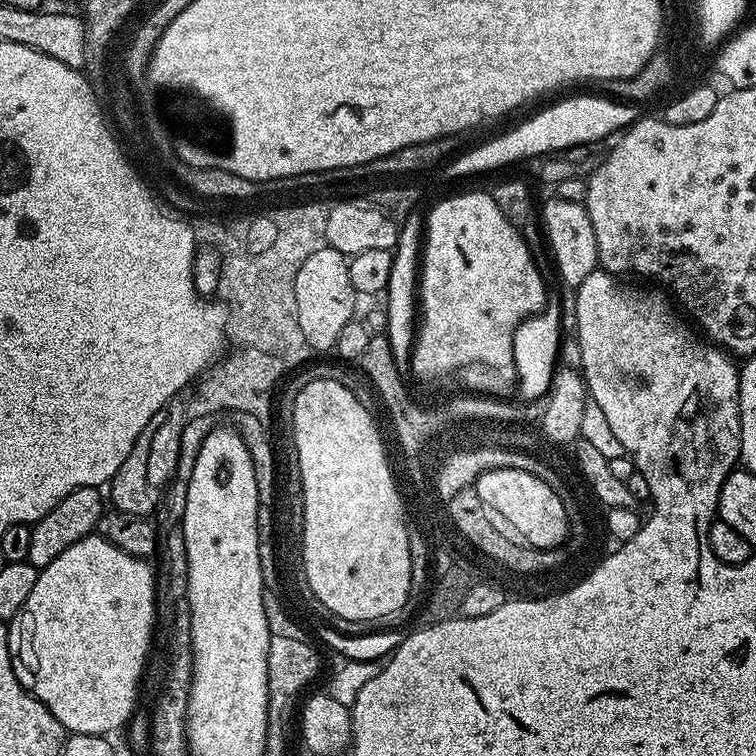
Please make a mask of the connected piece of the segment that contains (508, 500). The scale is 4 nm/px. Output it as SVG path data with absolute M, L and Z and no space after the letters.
M492 468L479 477L474 483L474 493L486 506L498 510L526 542L535 548L558 548L568 540L570 533L565 507L562 499L554 489L533 473L520 469Z

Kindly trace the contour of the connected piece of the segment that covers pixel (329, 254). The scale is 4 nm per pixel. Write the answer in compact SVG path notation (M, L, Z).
M321 246L306 256L295 279L295 301L298 323L312 350L324 352L335 349L339 334L354 319L358 293L350 282L349 257L338 250Z

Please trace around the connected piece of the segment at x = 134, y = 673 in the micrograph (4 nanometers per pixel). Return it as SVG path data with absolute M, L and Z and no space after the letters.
M93 534L82 538L78 542L74 542L74 546L70 546L70 550L62 550L62 554L58 554L58 558L54 558L54 562L50 562L50 566L39 569L38 571L38 582L34 582L34 590L30 590L30 595L26 598L25 604L22 606L22 610L18 610L18 614L8 624L8 645L10 646L10 654L12 655L12 665L14 666L14 674L18 678L18 682L22 685L27 692L31 692L36 699L48 707L50 714L54 714L54 718L58 718L58 722L62 722L62 726L72 734L94 734L95 736L108 736L116 732L120 727L127 725L129 721L133 719L134 713L132 711L138 708L138 700L136 704L136 692L141 691L142 688L142 677L144 669L146 667L146 661L150 655L150 649L154 644L154 631L152 632L152 623L157 622L157 602L156 602L156 573L153 565L148 560L139 560L134 558L130 554L126 554L122 550L118 550L118 546L114 546L108 540L103 540L98 534Z

